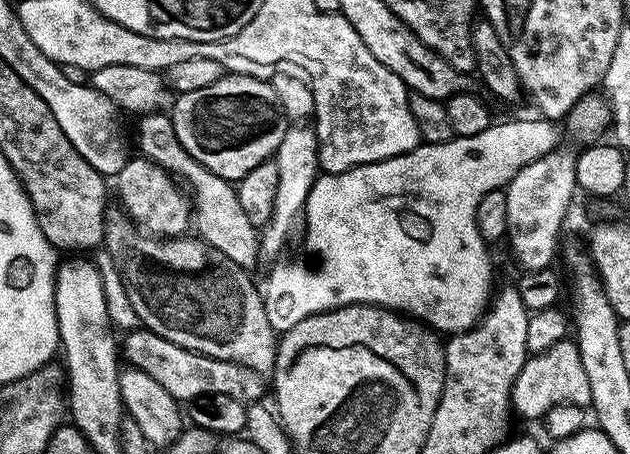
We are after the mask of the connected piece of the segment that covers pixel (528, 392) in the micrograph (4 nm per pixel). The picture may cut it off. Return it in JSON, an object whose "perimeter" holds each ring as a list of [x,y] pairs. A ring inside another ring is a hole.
{"perimeter":[[[562,341],[551,345],[551,349],[539,351],[526,358],[519,377],[513,382],[511,407],[525,419],[537,419],[548,415],[553,407],[588,408],[591,404],[591,384],[587,382],[587,373],[583,361],[577,352],[576,342]]]}

